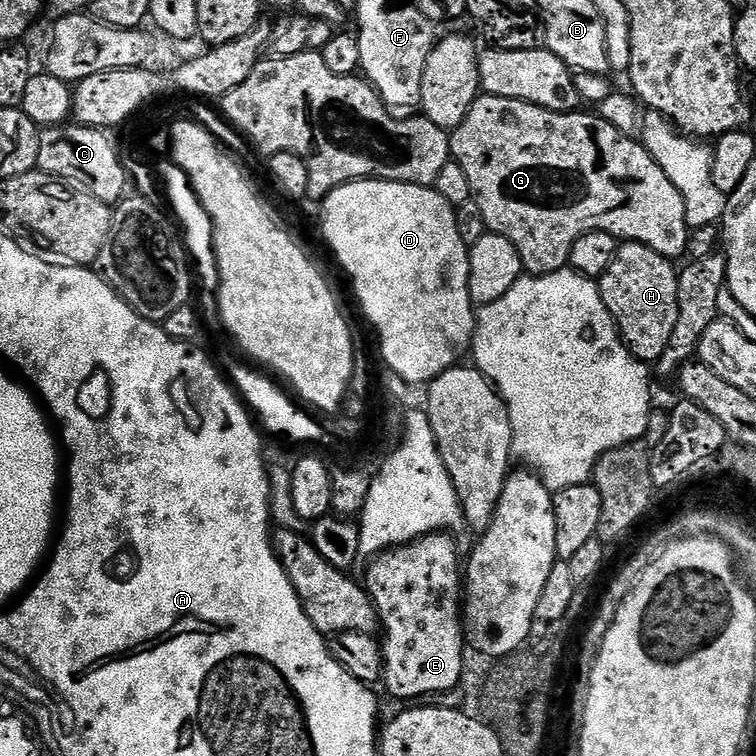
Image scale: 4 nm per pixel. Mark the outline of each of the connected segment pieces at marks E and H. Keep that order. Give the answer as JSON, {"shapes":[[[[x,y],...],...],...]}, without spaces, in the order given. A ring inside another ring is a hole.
{"shapes":[[[[431,532],[409,544],[397,544],[371,557],[368,573],[362,577],[382,621],[384,671],[382,687],[396,700],[416,702],[419,696],[451,693],[461,687],[463,652],[466,645],[462,619],[462,556],[451,535]]],[[[631,242],[619,245],[614,254],[614,262],[610,262],[610,270],[598,277],[600,285],[600,297],[606,302],[606,310],[616,320],[616,326],[620,329],[620,335],[628,349],[631,350],[639,360],[655,362],[660,355],[668,349],[670,334],[674,334],[674,326],[678,322],[678,286],[680,278],[678,268],[675,268],[669,257],[650,250],[650,246],[642,246]]]]}

